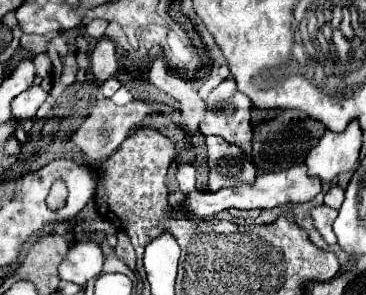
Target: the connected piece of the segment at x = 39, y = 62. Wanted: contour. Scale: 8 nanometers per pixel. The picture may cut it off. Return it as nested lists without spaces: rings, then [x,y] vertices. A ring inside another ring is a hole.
[[[46,52],[36,55],[33,59],[36,75],[43,79],[48,78],[52,74],[52,63]]]

